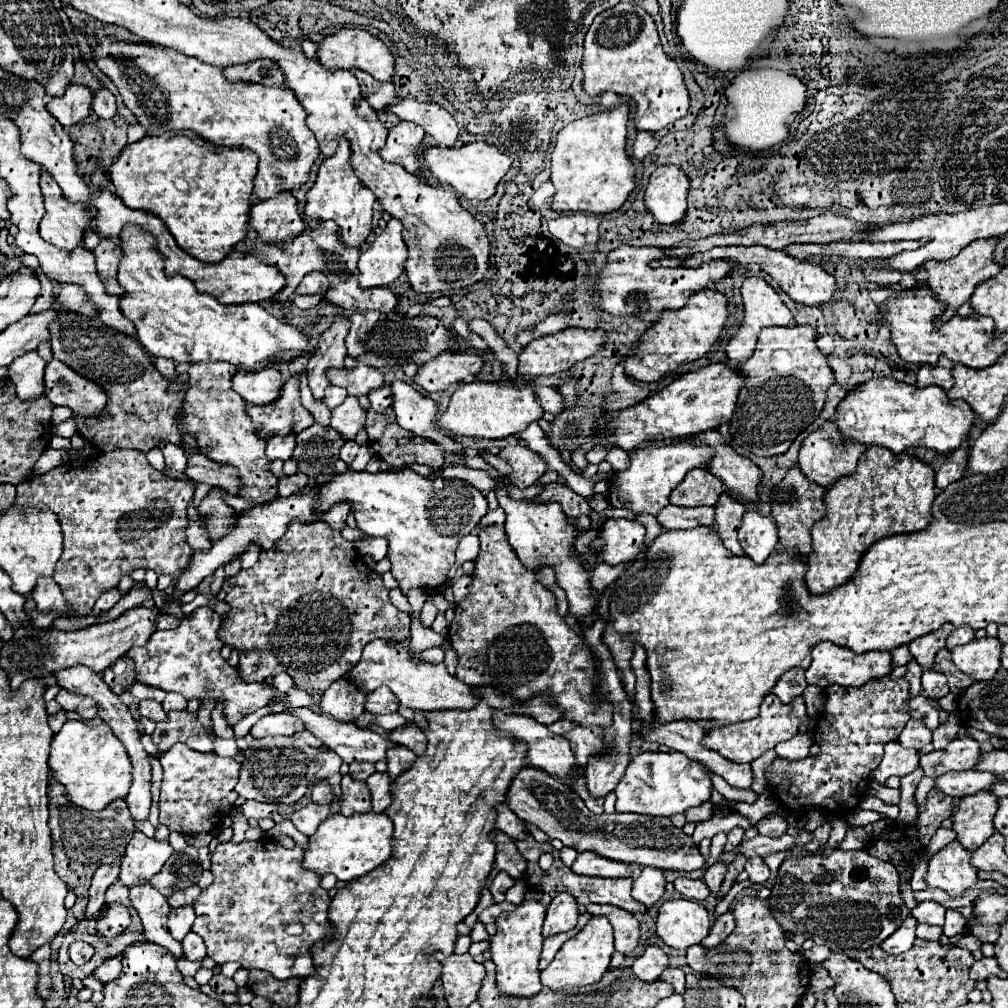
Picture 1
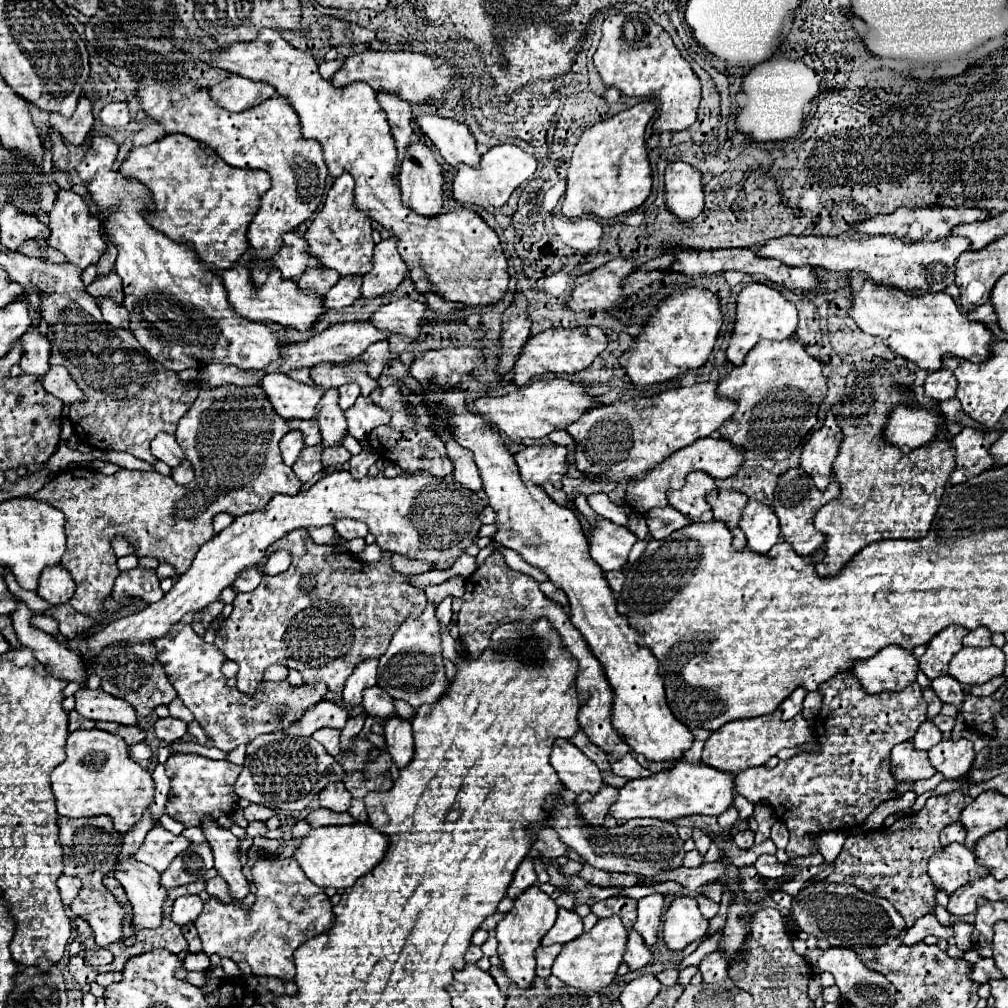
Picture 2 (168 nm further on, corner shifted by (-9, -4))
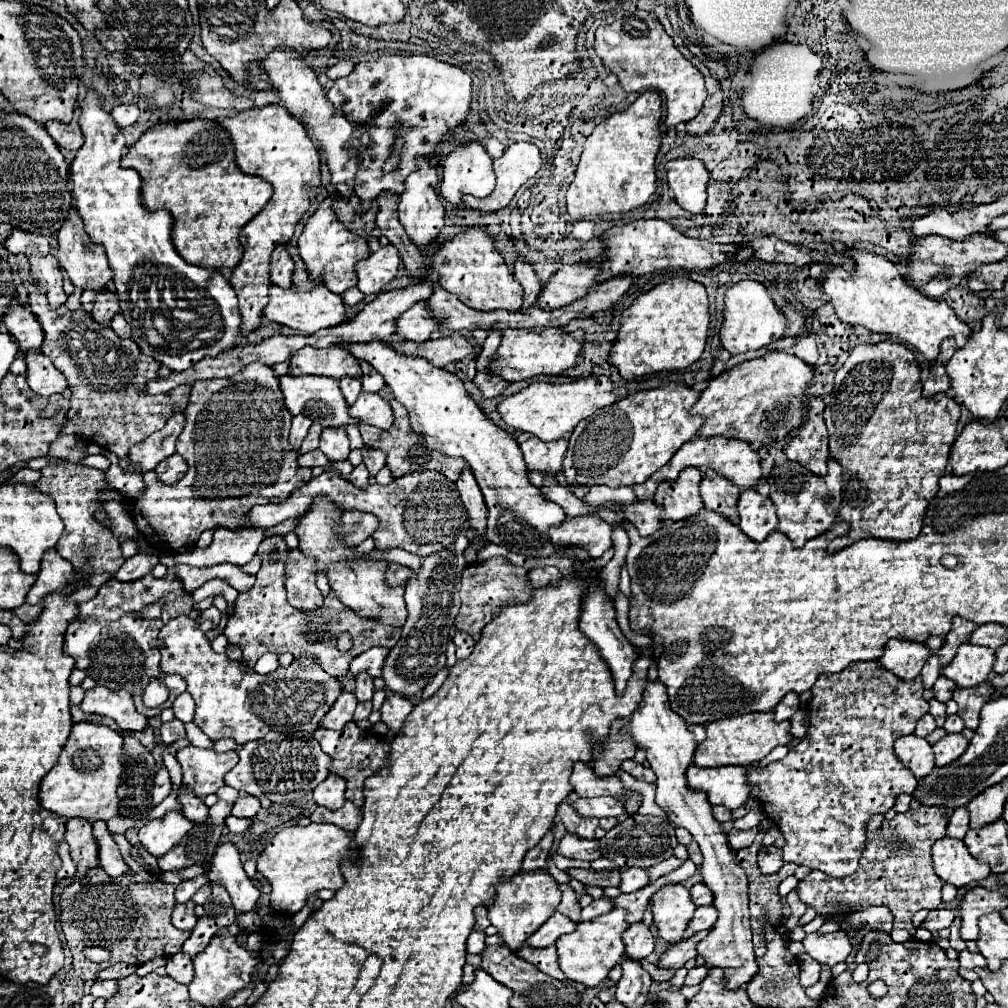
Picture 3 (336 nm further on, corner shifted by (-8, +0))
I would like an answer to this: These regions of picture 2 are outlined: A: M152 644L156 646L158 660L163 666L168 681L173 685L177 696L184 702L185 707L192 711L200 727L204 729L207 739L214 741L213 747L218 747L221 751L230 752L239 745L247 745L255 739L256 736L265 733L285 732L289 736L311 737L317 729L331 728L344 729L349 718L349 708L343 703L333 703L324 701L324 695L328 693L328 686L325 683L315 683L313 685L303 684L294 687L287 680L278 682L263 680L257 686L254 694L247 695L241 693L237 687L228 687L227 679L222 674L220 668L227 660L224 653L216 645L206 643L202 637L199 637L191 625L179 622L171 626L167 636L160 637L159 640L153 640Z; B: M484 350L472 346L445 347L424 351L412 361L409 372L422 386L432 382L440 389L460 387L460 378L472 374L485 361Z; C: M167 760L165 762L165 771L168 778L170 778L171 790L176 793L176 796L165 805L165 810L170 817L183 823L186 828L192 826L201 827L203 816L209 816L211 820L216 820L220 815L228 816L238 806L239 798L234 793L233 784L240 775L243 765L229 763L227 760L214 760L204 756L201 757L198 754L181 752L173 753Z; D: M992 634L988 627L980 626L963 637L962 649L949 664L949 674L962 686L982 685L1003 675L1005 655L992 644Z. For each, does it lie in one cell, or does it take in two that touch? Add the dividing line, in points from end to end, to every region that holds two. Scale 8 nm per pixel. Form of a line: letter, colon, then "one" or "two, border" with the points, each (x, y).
A: two, border (323, 700), (314, 704), (285, 731)
B: one
C: one
D: two, border (992, 645), (989, 644), (982, 647), (963, 646)

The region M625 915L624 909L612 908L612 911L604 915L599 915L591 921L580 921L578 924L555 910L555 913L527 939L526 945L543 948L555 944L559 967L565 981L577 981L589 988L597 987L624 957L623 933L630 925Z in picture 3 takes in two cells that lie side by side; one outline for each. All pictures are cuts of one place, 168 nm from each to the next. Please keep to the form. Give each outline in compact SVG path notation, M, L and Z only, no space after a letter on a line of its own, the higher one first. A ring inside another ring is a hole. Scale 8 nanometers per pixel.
M612 908L612 911L599 915L591 921L580 921L573 933L559 937L554 944L565 981L577 981L589 988L597 987L611 969L621 962L625 952L623 933L630 925L625 915L624 909Z
M555 910L555 913L527 939L526 945L535 948L550 947L559 937L573 933L577 925L577 922L571 921L569 917Z

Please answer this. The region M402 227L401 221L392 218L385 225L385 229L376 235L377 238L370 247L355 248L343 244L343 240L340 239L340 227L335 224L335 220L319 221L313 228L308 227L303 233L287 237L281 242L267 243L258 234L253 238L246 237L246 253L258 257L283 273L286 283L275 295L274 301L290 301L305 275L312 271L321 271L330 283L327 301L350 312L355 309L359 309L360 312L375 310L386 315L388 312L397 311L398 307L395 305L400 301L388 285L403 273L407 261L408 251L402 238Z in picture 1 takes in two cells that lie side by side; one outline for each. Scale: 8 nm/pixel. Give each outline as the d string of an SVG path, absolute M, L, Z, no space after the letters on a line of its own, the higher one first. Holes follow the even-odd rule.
M392 218L370 247L363 247L358 260L362 288L387 287L404 271L408 251L402 238L401 221Z
M335 220L319 221L313 228L308 227L303 233L287 237L281 242L267 243L256 234L253 238L246 237L245 244L248 255L258 257L267 265L276 267L280 273L283 273L286 283L275 295L274 301L279 303L290 301L305 275L312 271L321 271L330 283L329 295L326 295L327 301L343 310L350 310L350 312L355 309L359 309L360 312L375 310L384 312L386 315L398 309L395 305L400 298L388 286L362 288L359 285L358 260L363 248L343 244L343 240L340 239L340 227L335 224Z

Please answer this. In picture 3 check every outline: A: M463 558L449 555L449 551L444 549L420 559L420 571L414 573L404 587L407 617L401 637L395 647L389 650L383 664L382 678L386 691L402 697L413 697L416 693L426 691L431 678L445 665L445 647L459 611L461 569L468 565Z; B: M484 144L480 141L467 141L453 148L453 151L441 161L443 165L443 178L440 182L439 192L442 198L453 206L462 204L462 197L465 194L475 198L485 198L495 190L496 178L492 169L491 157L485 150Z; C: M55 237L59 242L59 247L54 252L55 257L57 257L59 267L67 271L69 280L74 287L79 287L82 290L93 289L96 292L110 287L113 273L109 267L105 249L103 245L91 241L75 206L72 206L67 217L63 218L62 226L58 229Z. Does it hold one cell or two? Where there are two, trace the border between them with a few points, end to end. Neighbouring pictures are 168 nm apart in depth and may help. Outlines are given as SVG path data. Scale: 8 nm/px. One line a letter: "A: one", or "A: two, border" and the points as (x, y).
A: one
B: one
C: one

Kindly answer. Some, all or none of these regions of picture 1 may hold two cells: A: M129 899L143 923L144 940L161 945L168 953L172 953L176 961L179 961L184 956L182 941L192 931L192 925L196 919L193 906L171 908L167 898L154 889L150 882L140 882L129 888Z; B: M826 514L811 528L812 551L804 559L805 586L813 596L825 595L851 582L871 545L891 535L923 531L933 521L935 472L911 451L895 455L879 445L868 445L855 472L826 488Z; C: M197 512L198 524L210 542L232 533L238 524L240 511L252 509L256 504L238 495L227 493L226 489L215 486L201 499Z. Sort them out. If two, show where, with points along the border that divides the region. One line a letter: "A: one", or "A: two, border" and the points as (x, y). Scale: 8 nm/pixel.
A: two, border (172, 908), (167, 915), (166, 927), (170, 934), (181, 942)
B: one
C: two, border (227, 493), (224, 500), (239, 513)

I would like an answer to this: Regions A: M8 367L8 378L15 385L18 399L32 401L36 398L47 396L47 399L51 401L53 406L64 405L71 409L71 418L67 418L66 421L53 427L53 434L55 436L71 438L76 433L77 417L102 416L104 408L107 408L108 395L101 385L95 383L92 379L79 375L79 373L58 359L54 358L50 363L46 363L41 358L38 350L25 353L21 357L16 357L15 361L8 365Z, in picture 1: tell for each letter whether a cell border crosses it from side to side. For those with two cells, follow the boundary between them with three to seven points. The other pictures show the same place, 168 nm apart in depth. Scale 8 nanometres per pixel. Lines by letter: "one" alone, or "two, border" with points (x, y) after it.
A: two, border (46, 363), (43, 376), (45, 395)

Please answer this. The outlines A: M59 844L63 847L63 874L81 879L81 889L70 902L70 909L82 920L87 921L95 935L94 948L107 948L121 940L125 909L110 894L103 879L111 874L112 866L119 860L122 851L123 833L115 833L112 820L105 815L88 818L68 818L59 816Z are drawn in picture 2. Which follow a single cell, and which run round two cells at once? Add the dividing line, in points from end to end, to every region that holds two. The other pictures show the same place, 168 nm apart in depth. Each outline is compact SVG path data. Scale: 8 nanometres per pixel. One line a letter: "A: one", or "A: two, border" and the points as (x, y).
A: one

